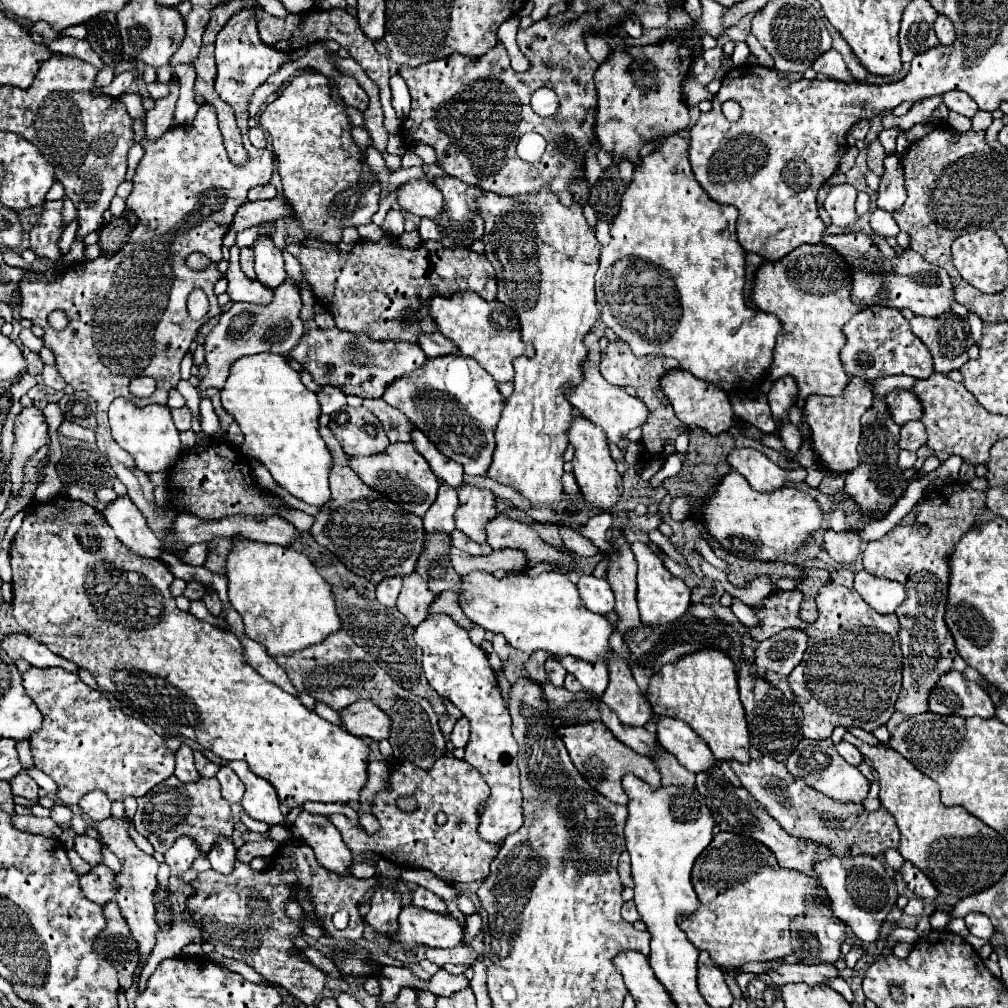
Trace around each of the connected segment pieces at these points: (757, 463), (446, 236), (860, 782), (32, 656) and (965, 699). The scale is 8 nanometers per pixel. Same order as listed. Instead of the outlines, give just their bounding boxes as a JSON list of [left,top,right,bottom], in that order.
[[727,448,805,492],[417,176,483,246],[785,738,869,804],[1,634,79,672],[929,670,995,718]]

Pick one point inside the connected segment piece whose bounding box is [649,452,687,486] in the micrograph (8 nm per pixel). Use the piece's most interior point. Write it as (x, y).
(674, 463)

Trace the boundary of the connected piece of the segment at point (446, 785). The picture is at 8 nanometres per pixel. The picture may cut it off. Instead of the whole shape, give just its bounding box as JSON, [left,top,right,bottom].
[327,756,499,884]

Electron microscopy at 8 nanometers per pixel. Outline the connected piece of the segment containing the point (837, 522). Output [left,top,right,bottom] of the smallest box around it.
[829,512,849,532]

